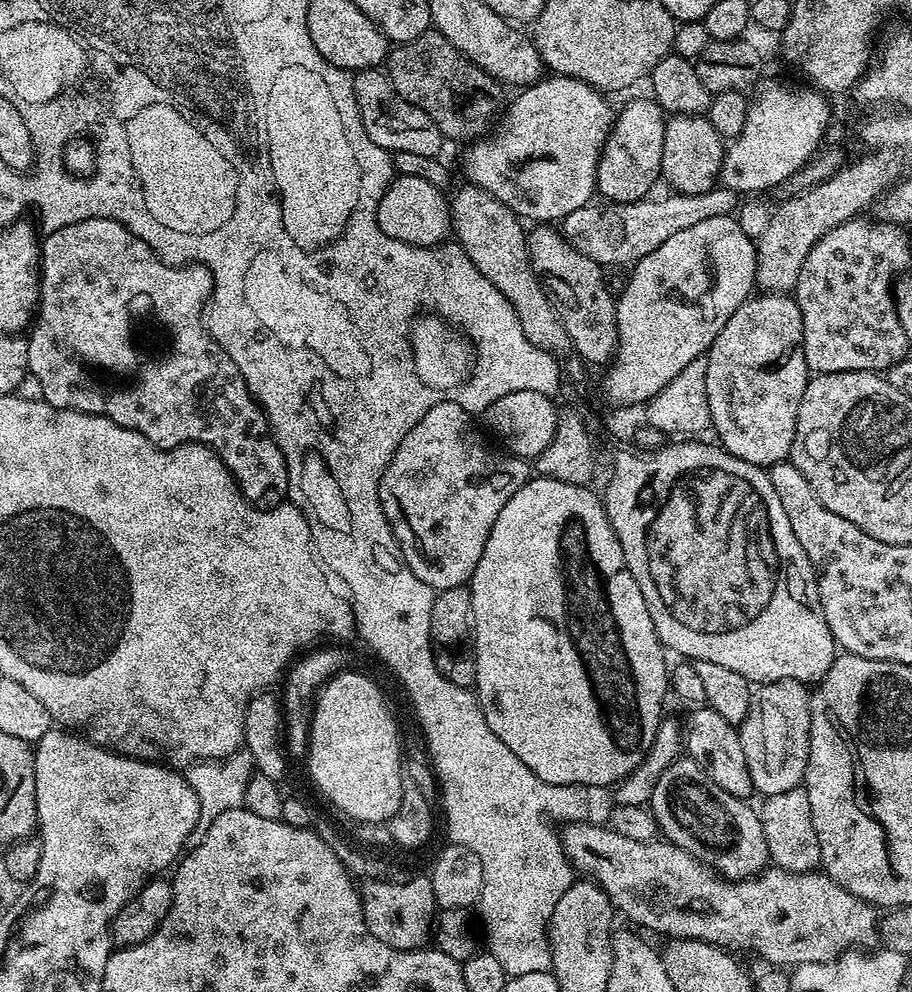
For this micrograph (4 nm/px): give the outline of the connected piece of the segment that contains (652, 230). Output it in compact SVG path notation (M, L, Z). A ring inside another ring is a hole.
M723 186L711 188L709 192L702 194L668 195L672 196L664 196L661 200L645 198L633 204L609 204L607 202L596 204L597 202L590 202L586 206L574 210L574 214L566 214L566 218L559 221L558 228L570 245L601 266L608 266L608 264L631 266L636 261L646 258L646 254L650 254L650 250L658 250L658 246L662 246L662 242L666 242L666 238L679 234L681 230L686 230L698 222L706 222L706 218L733 215L742 204L741 193Z

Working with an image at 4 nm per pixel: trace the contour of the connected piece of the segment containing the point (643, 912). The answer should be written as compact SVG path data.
M568 822L563 825L560 844L564 847L566 858L581 877L599 884L619 915L621 912L626 919L641 924L636 925L641 929L649 928L663 938L716 944L733 954L752 951L754 955L769 960L772 966L795 966L804 962L830 963L843 955L845 944L857 944L864 950L876 944L874 932L878 929L877 909L862 898L850 894L850 890L842 890L842 886L825 876L823 871L787 872L769 866L750 880L725 880L701 860L695 860L686 850L663 839L634 842L634 838L622 838L622 834L613 832L611 827L603 823L588 823Z

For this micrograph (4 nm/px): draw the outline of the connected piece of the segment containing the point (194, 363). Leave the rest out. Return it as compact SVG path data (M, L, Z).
M90 218L82 222L74 222L74 226L62 226L62 230L54 230L43 237L40 249L40 299L38 311L31 325L28 342L28 371L42 385L43 400L55 408L73 408L76 412L89 412L95 416L109 416L118 426L126 426L138 434L142 434L159 448L169 450L180 444L204 444L213 448L220 455L222 462L236 477L236 485L240 487L249 503L257 507L272 508L281 503L288 494L288 471L280 447L272 437L268 427L268 417L264 409L256 403L251 390L246 386L238 366L230 358L230 354L209 334L204 327L204 310L212 295L212 276L202 264L185 263L183 266L165 264L153 252L152 247L142 238L138 238L126 226L106 218Z

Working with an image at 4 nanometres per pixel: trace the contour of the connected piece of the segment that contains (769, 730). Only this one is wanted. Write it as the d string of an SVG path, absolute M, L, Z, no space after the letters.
M779 680L769 684L761 684L751 693L749 710L745 720L738 725L742 754L746 754L746 768L750 770L753 789L767 798L774 794L783 794L785 790L794 790L804 783L806 766L810 758L810 710L813 701L808 701L809 685L801 680Z

